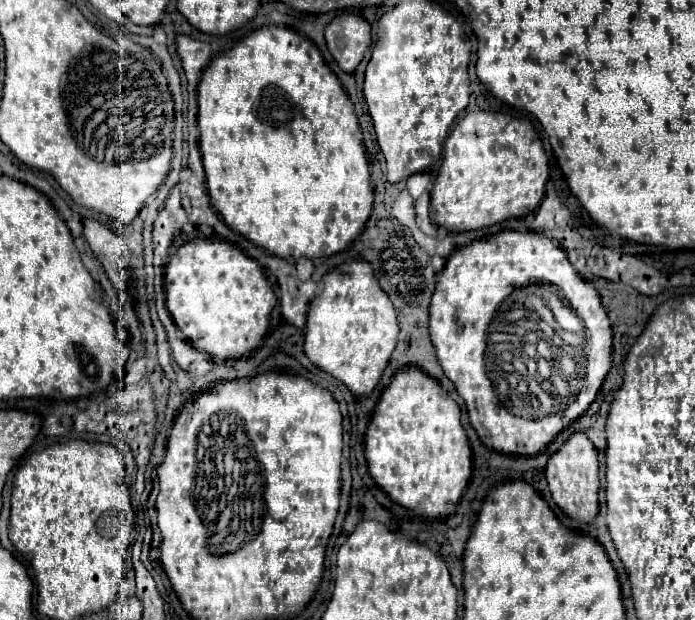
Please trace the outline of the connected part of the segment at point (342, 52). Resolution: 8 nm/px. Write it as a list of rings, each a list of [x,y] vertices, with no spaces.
[[[343,14],[325,28],[325,40],[341,70],[353,74],[371,44],[371,26],[361,16]]]

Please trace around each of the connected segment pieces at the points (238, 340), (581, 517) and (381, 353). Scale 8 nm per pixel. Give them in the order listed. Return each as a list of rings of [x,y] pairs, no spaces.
[[[225,240],[187,242],[173,256],[169,256],[165,270],[165,294],[167,310],[191,346],[221,360],[239,360],[253,354],[261,346],[269,330],[271,310],[277,302],[273,288],[259,264]]]
[[[575,432],[571,438],[563,444],[563,448],[549,458],[549,464],[545,468],[545,476],[549,482],[549,490],[553,496],[553,502],[563,510],[573,520],[591,524],[599,512],[599,460],[597,460],[597,450],[593,448],[591,440]]]
[[[357,260],[323,276],[323,290],[307,314],[305,354],[317,368],[343,382],[351,394],[369,396],[389,364],[397,334],[399,324],[389,296],[377,286],[367,262]]]

